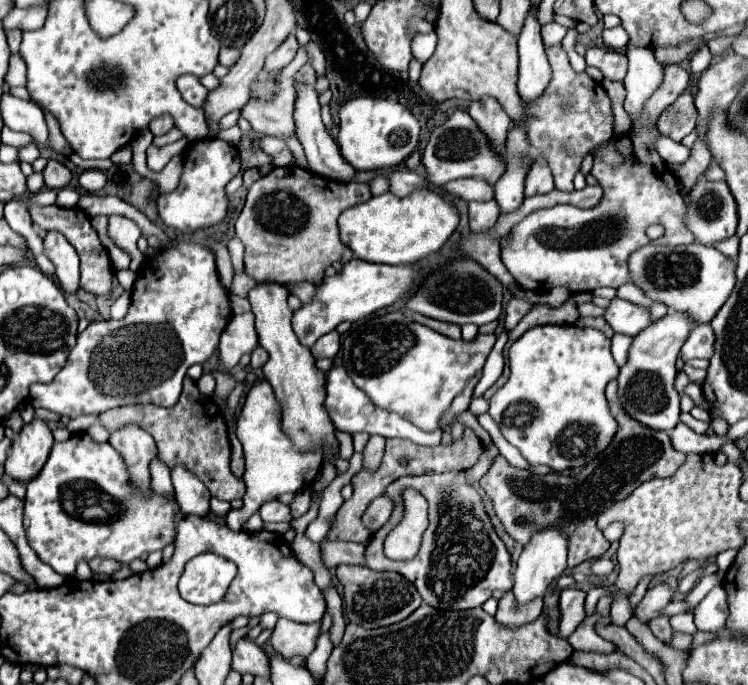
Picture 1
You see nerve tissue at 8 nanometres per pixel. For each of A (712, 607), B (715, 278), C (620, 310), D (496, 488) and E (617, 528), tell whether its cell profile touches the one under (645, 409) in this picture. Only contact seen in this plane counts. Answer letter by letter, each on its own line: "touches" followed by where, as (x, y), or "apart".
A: apart
B: touches (684, 313)
C: touches (643, 329)
D: touches (631, 416)
E: apart

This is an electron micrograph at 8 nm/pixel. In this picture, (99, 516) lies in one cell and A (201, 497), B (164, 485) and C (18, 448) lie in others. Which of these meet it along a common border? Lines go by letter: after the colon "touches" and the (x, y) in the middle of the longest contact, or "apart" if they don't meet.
A: touches (178, 506)
B: touches (162, 495)
C: touches (43, 465)

